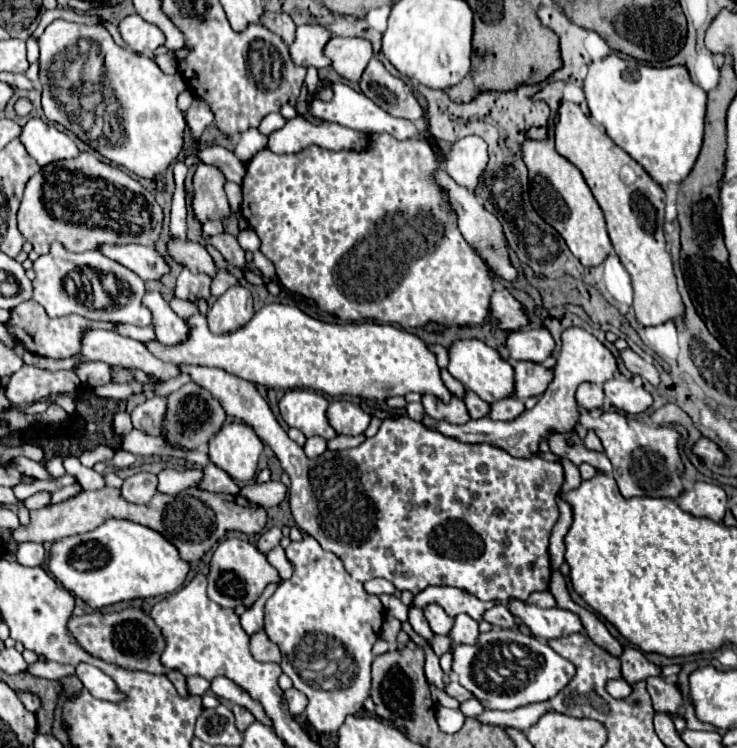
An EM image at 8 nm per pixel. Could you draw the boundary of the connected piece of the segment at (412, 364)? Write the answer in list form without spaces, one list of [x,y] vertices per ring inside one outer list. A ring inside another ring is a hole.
[[[266,304],[248,324],[228,334],[210,332],[202,312],[188,316],[186,324],[188,338],[184,342],[164,346],[158,340],[148,340],[144,346],[156,358],[176,366],[214,366],[268,388],[312,388],[330,396],[358,396],[376,402],[408,392],[432,394],[442,402],[452,396],[440,380],[436,356],[428,346],[418,336],[390,324],[328,324],[288,304]]]

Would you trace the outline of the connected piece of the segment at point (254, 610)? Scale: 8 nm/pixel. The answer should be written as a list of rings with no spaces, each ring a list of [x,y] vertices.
[[[264,600],[256,602],[252,608],[248,608],[242,616],[240,616],[242,628],[246,634],[254,634],[258,630],[262,630],[264,624]]]

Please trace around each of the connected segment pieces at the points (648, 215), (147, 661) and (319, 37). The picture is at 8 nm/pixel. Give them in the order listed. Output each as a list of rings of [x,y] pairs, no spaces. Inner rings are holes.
[[[566,100],[556,116],[556,152],[584,174],[596,202],[604,212],[612,246],[632,278],[638,322],[642,326],[658,326],[682,318],[686,310],[664,240],[664,190],[644,172],[638,162],[618,148],[604,130],[596,128],[576,104]],[[628,178],[632,178],[630,184]]]
[[[128,608],[122,612],[94,612],[94,614],[84,614],[84,616],[72,616],[68,620],[68,632],[70,636],[92,656],[110,662],[110,664],[118,664],[122,668],[128,670],[144,670],[150,674],[164,674],[168,678],[172,678],[172,682],[176,684],[180,696],[188,696],[186,690],[186,678],[170,668],[164,668],[160,662],[160,654],[164,650],[164,638],[160,634],[160,628],[154,624],[154,620],[144,614],[138,608]]]
[[[298,26],[296,38],[290,44],[290,58],[298,66],[324,68],[330,60],[324,56],[324,46],[330,40],[330,32],[324,26]]]

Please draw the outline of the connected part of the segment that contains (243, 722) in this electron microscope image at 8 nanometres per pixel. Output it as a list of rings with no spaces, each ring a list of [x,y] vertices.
[[[232,706],[232,712],[234,712],[234,716],[236,716],[236,728],[240,730],[240,732],[244,732],[252,722],[254,722],[254,716],[246,710],[246,708],[242,708],[242,706]]]

